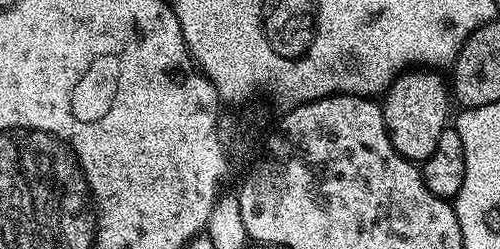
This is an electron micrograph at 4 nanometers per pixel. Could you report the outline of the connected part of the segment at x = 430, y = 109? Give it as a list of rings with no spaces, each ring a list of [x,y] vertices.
[[[408,69],[404,71],[396,76],[382,99],[384,120],[393,149],[417,165],[423,164],[424,160],[430,157],[430,153],[434,153],[434,145],[438,145],[438,137],[442,137],[442,133],[450,123],[450,115],[448,119],[450,87],[445,76],[443,79],[436,71],[439,70]]]

